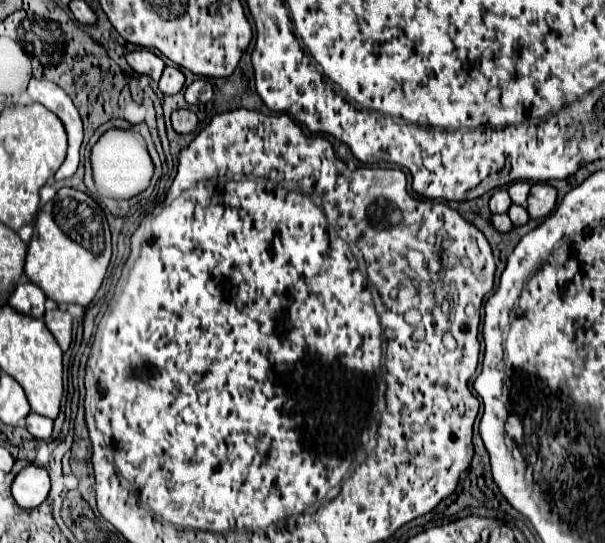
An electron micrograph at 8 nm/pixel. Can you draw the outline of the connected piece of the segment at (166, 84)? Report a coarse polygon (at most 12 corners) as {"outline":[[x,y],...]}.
{"outline":[[166,66],[158,86],[164,94],[178,94],[184,86],[180,68]]}

